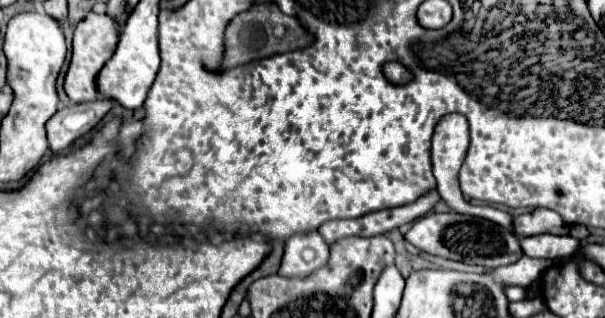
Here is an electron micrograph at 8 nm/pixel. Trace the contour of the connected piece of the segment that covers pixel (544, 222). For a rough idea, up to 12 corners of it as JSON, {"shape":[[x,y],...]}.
{"shape":[[551,209],[515,217],[517,237],[567,235],[569,225]]}

